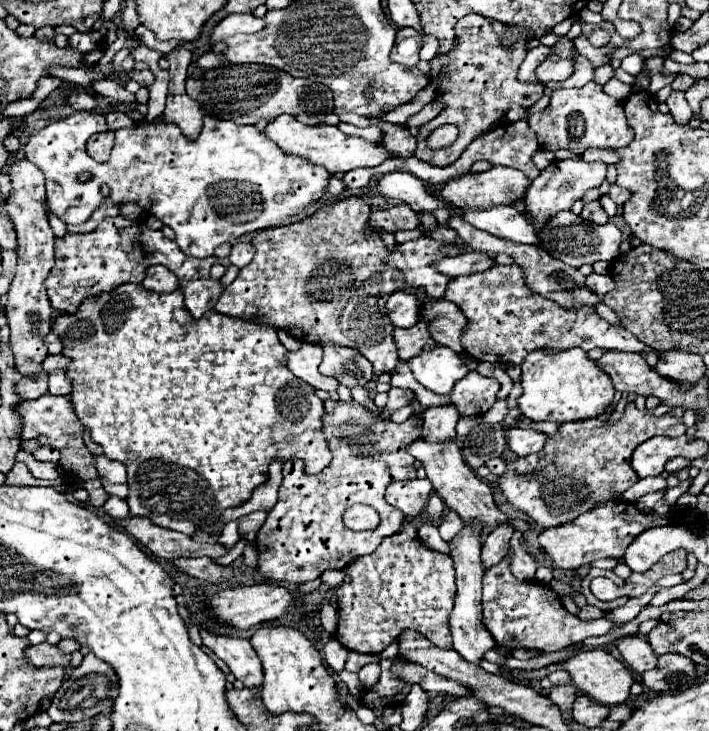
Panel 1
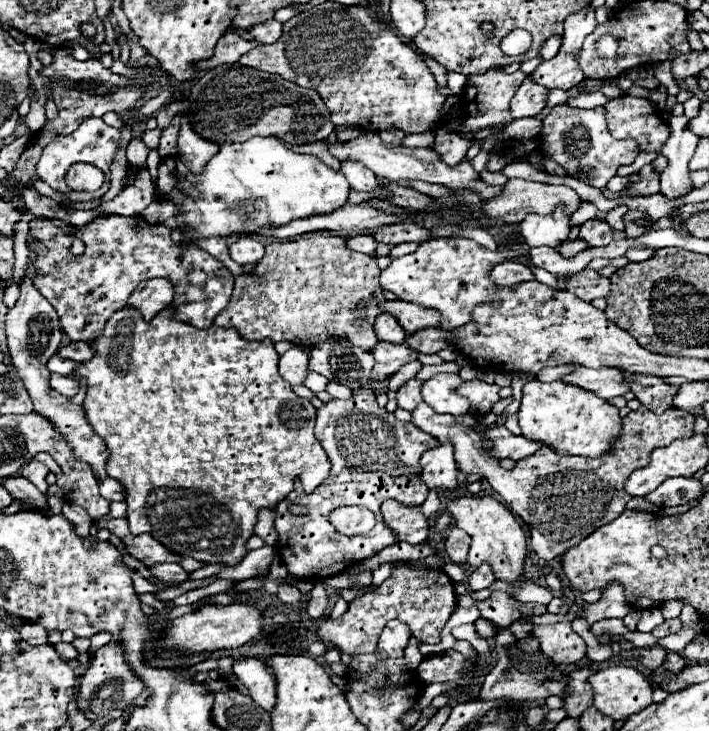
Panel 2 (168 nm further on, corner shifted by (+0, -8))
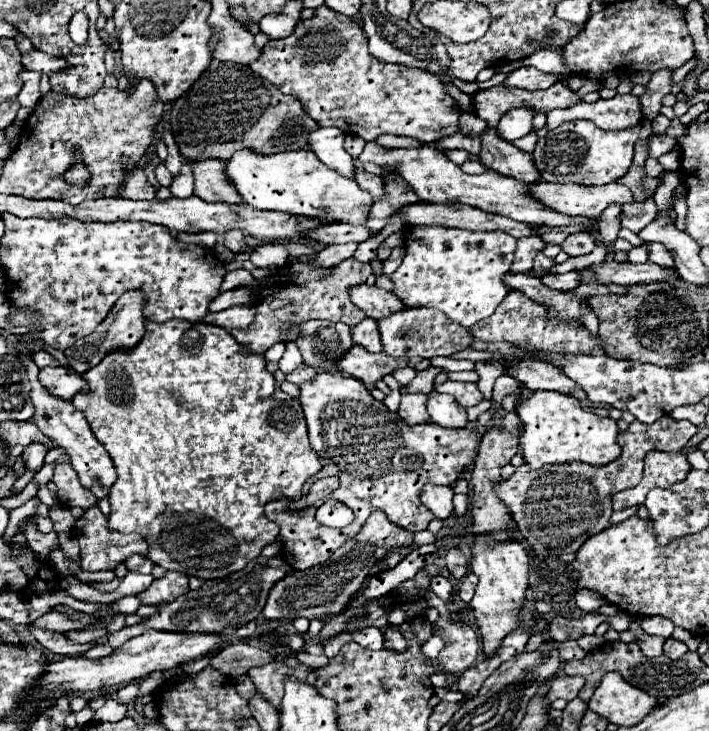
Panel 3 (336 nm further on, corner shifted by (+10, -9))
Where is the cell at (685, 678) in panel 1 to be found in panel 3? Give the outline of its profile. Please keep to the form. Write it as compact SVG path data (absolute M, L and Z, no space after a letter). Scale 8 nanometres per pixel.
M667 638L665 646L663 646L663 656L667 656L669 660L679 660L683 654L687 652L687 646L675 638Z

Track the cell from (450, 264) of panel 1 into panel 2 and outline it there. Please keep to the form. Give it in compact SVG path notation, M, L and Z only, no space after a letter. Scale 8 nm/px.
M505 261L505 263L499 263L493 271L491 271L495 283L499 287L509 287L509 285L517 285L517 283L523 283L523 281L533 281L535 275L533 271L523 265L523 263L517 263L517 261Z

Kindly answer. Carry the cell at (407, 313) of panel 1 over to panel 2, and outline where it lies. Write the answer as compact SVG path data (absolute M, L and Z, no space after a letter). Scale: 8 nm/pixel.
M381 313L375 319L375 335L379 337L379 341L387 341L387 343L403 343L407 333L403 331L403 327L397 325L395 317L389 313Z

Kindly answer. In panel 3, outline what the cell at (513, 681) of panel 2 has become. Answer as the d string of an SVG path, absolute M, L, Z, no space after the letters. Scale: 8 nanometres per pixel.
M555 676L551 678L551 686L545 694L545 702L553 702L557 698L565 698L567 702L573 700L577 696L577 692L581 690L581 686L585 684L585 680L581 676Z

